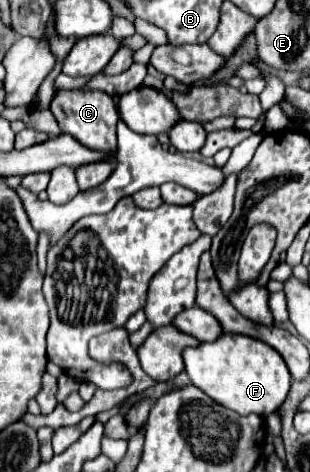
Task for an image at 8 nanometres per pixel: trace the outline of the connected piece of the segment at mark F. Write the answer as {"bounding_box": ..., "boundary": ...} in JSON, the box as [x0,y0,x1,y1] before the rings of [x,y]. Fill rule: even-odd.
{"bounding_box":[183,334,291,416],"boundary":[[[223,334],[215,342],[203,342],[199,346],[185,348],[183,360],[191,382],[199,390],[203,390],[217,404],[231,408],[241,416],[251,412],[267,416],[283,404],[289,392],[291,374],[279,352],[261,340],[243,334]]]}

